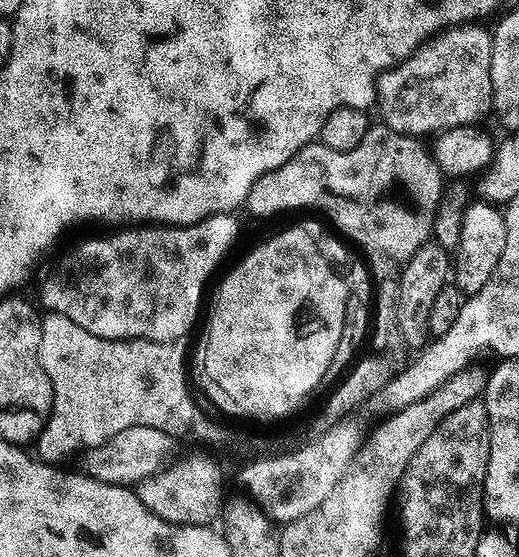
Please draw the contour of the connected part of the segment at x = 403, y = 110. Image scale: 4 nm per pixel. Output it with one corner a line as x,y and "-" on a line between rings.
464,23
442,33
435,34
430,41
423,42
394,69
379,74
375,82
375,99
382,124
395,133
408,133
411,137
422,138
423,133
438,135
445,129
473,125
482,122
486,113
493,109
493,79
491,78
491,60
493,43
491,33
482,29
479,23

